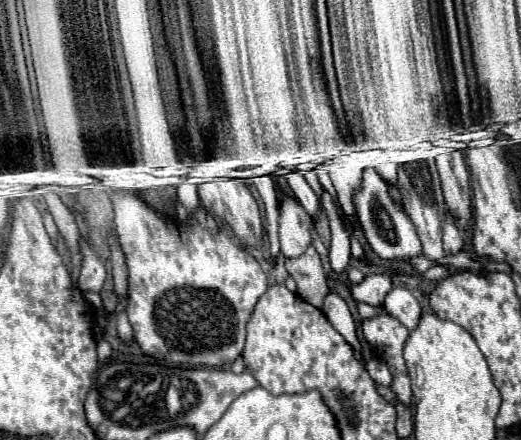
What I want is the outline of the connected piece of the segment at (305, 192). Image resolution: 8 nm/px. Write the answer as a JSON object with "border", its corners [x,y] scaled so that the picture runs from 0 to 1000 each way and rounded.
{"border":[[[555,393],[555,398],[547,398],[547,402],[551,402],[555,420],[559,420],[562,443],[578,457],[578,466],[585,466],[585,475],[593,480],[597,493],[608,493],[612,480],[616,480],[616,475],[612,475],[612,452],[608,452],[605,434],[593,425],[593,416],[585,411],[585,402],[574,398],[574,393]]]}

